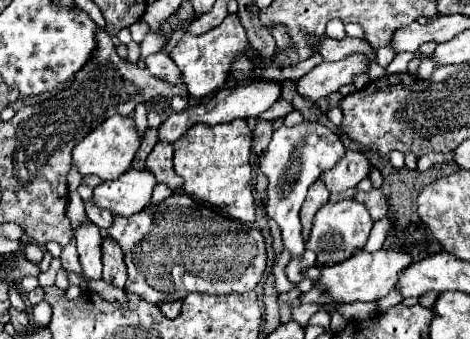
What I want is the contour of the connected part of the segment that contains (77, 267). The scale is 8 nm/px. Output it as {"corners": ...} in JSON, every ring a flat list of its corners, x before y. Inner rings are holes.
{"corners":[[73,241,67,247,63,247,63,251,61,251,61,263,63,263,63,267,67,271,77,273,79,277,83,277,81,263,79,263,79,255,77,255,77,249,75,249,75,243]]}

